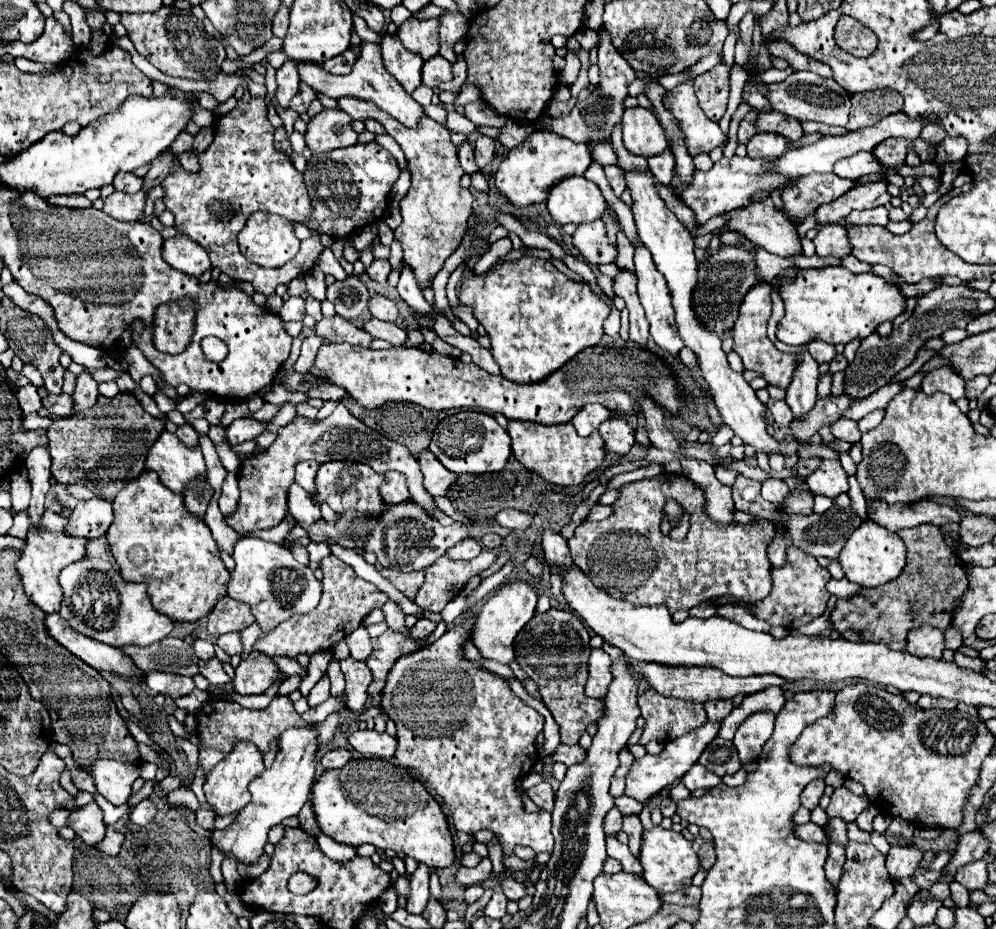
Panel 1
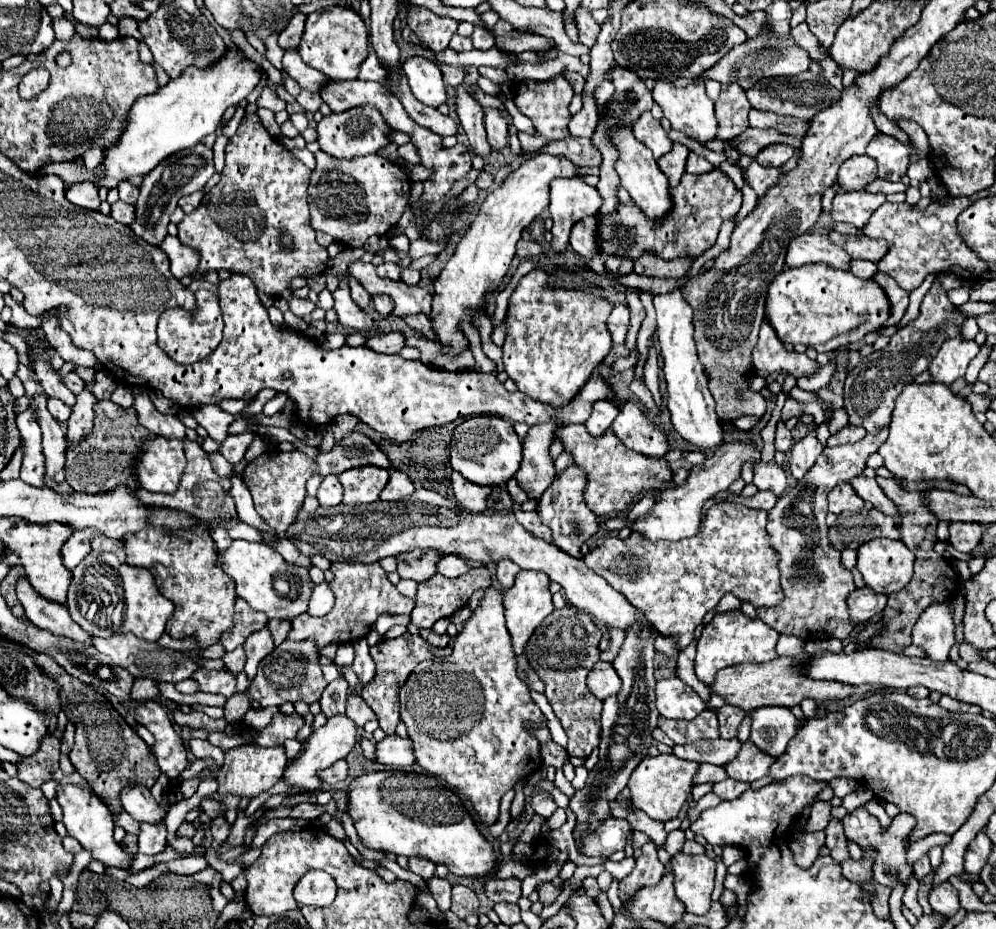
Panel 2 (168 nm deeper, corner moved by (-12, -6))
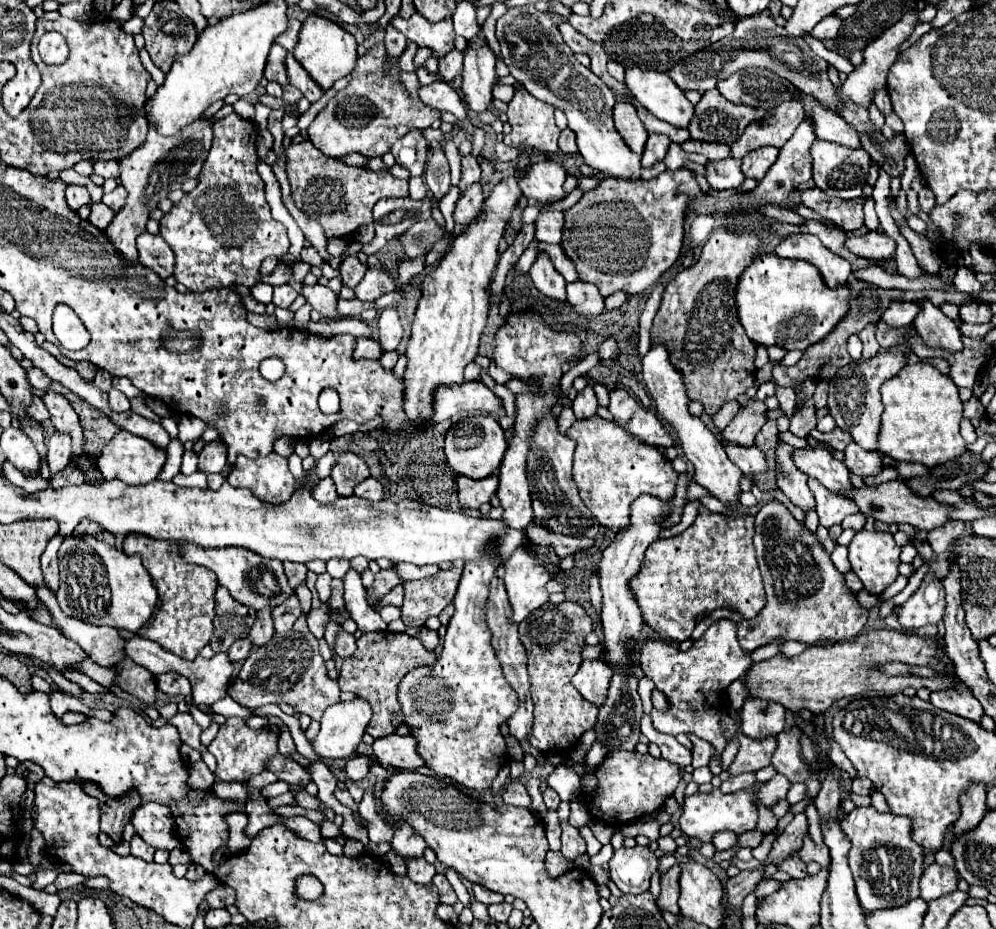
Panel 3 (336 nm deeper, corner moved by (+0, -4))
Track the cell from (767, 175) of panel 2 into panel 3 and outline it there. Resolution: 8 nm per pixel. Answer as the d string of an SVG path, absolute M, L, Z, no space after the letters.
M729 158L719 162L707 162L707 182L715 190L733 190L739 188L745 180L745 174L741 172L741 160Z

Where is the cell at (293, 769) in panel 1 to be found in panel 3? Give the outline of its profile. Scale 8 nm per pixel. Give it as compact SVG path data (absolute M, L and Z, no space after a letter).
M355 698L351 702L337 702L323 712L321 730L311 740L313 750L321 760L351 758L369 724L371 708L365 700Z

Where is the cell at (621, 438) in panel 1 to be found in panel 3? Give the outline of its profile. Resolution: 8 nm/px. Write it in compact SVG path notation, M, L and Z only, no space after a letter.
M613 388L609 392L609 412L613 414L615 424L649 446L667 448L675 444L673 434L659 422L659 418L645 410L625 388Z

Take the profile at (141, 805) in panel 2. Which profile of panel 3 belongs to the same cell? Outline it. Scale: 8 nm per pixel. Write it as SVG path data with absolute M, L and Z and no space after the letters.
M159 802L139 804L133 810L131 824L135 826L135 832L153 848L163 848L171 852L175 846L179 846L173 814L167 806Z

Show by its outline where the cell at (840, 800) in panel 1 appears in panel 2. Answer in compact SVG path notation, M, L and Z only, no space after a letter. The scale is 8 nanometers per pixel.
M863 806L853 810L849 816L843 818L843 826L845 826L845 834L851 842L855 842L861 850L875 850L875 860L873 860L873 880L881 882L881 886L889 886L891 890L897 884L905 884L905 888L909 886L913 874L913 866L907 862L907 844L905 840L909 838L913 826L915 826L915 818L909 814L898 814L892 819L890 826L886 830L881 830L881 824L875 816L871 816Z

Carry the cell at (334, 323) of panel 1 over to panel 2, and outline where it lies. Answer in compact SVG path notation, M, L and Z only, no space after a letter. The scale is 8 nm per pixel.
M401 332L375 334L367 338L367 348L381 352L381 354L399 354L403 346L405 346L405 336Z

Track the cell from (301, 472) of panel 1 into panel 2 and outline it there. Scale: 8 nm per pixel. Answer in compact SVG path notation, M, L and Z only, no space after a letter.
M325 476L319 490L317 490L317 500L321 506L337 506L343 502L343 486L337 476Z

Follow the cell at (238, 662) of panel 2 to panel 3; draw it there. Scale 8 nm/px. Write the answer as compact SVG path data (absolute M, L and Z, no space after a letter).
M243 638L243 640L235 640L235 644L229 648L227 656L231 662L239 662L239 660L245 660L249 656L249 652L251 652L251 644L247 638Z

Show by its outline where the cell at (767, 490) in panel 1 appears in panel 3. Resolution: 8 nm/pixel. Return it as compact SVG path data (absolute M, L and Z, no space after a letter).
M725 444L729 460L743 472L743 476L755 480L757 476L767 472L767 460L765 454L755 448L737 448L735 444Z

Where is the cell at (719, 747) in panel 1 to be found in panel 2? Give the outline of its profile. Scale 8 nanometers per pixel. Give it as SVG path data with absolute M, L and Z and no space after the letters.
M745 742L739 750L739 754L735 756L735 760L731 760L725 770L729 774L729 778L733 780L741 780L741 782L755 782L763 776L769 774L769 766L775 762L775 758L769 758L769 754L761 754L761 750L757 750L757 746L753 746L753 742Z

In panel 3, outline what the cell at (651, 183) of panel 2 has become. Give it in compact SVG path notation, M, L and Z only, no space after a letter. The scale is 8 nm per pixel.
M533 4L507 10L497 20L497 40L511 76L533 96L565 112L569 128L577 134L577 146L587 166L611 178L641 178L641 154L635 154L625 144L613 124L613 92L603 80L599 80L599 76L575 60L573 52L563 44L557 26L545 14L541 14Z

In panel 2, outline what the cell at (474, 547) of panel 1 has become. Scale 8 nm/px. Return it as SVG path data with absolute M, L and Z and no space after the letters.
M445 556L437 562L437 572L447 578L457 578L457 576L465 574L467 570L469 570L467 560L459 558L459 556Z

